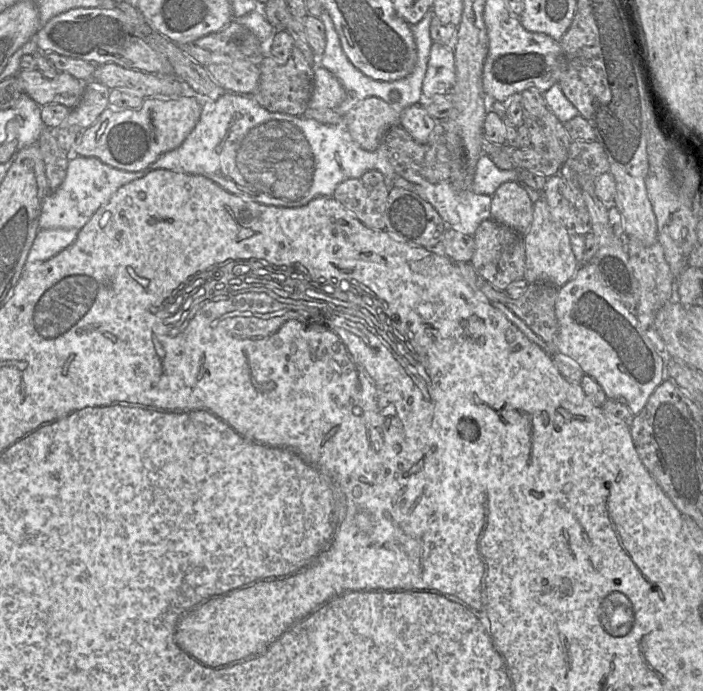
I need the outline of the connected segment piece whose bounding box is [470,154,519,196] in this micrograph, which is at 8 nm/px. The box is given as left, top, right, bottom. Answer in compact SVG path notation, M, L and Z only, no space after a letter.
M482 154L477 162L470 190L475 194L492 196L506 182L517 181L519 169L500 170L488 155Z

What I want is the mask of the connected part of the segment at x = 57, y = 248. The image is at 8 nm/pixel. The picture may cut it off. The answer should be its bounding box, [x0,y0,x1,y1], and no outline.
[24,228,78,271]

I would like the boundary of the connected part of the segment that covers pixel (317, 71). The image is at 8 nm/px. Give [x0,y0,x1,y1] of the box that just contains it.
[309,64,345,109]

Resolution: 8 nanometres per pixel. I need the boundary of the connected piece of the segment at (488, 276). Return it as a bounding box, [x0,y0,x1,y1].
[470,219,526,291]

